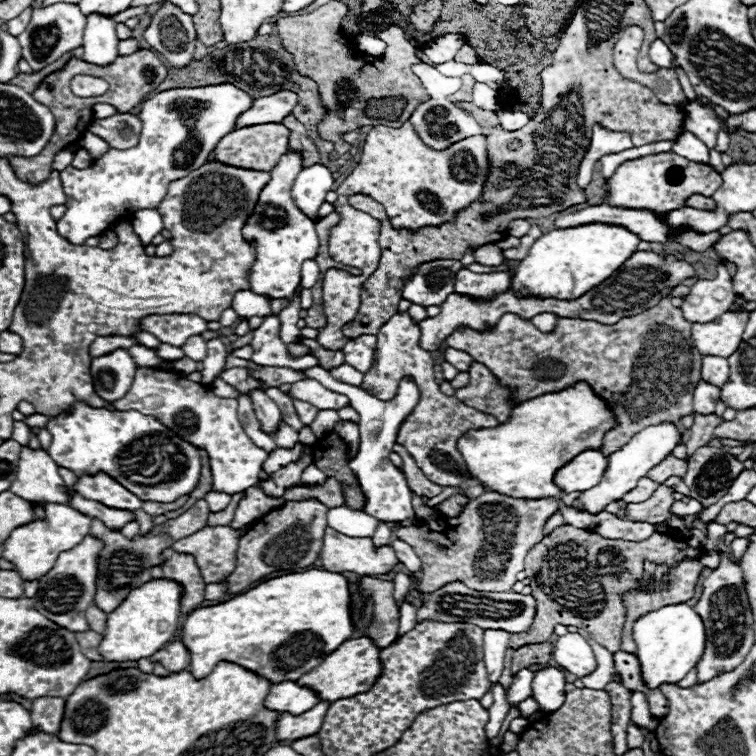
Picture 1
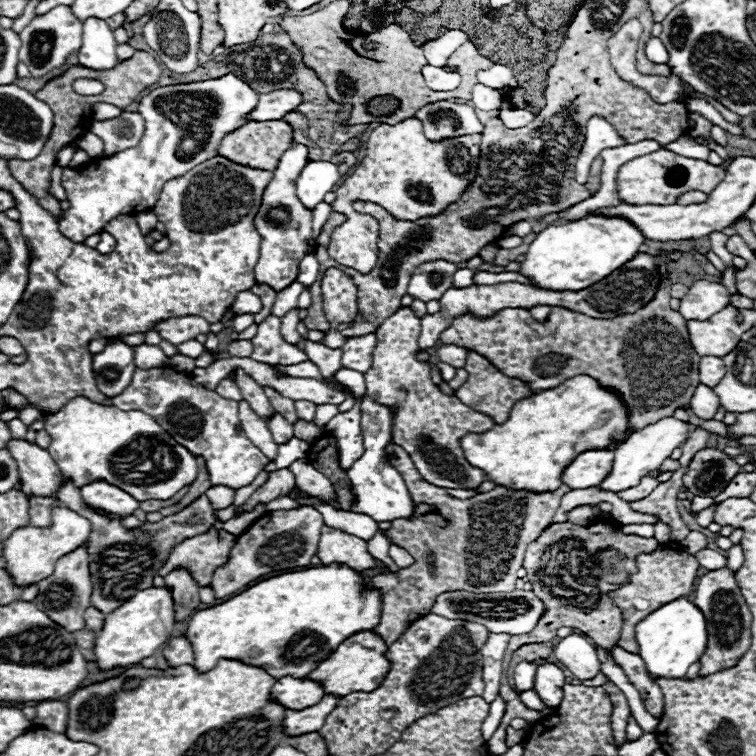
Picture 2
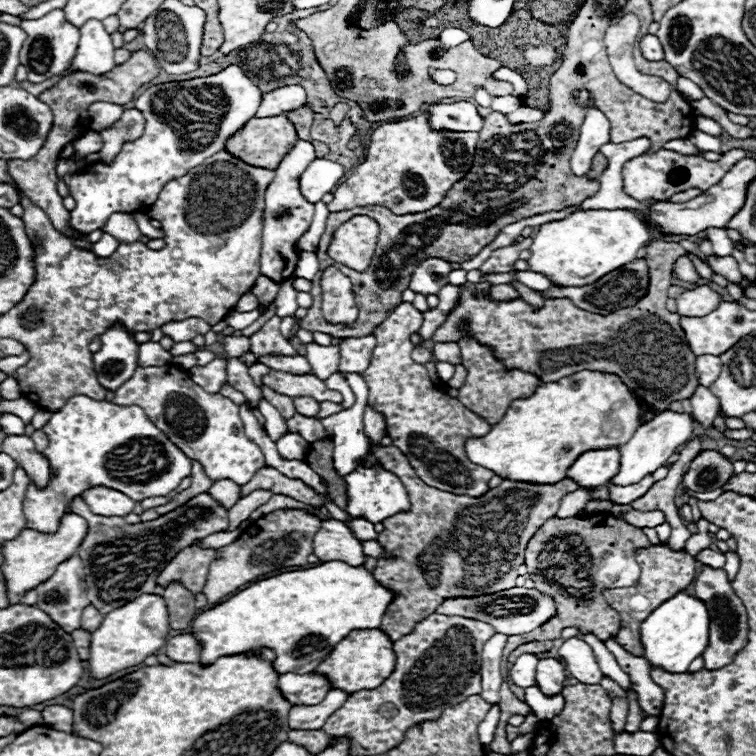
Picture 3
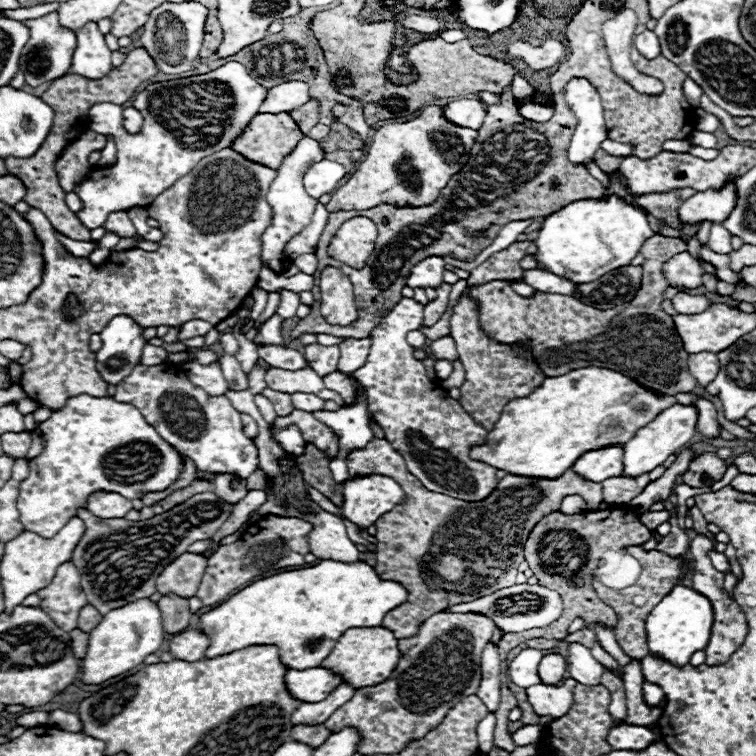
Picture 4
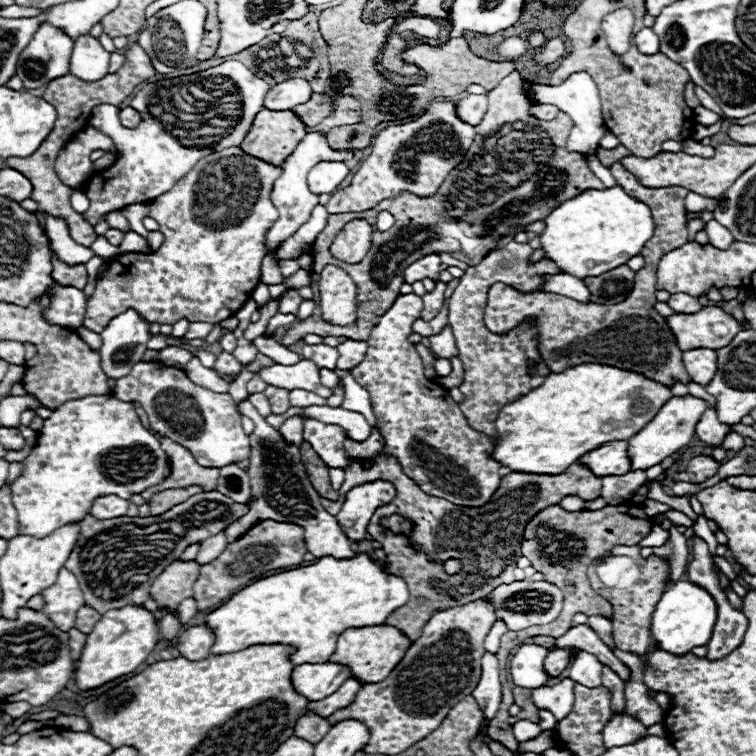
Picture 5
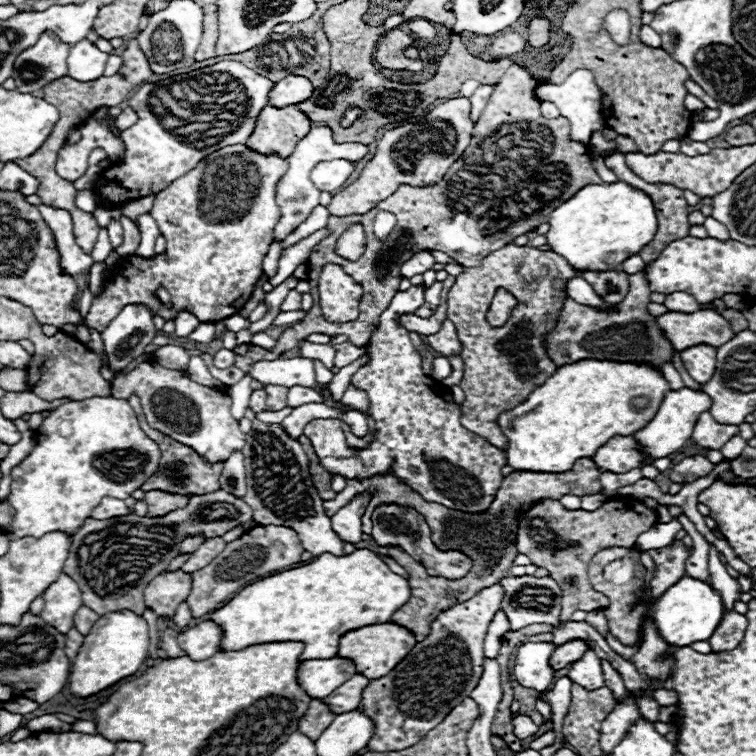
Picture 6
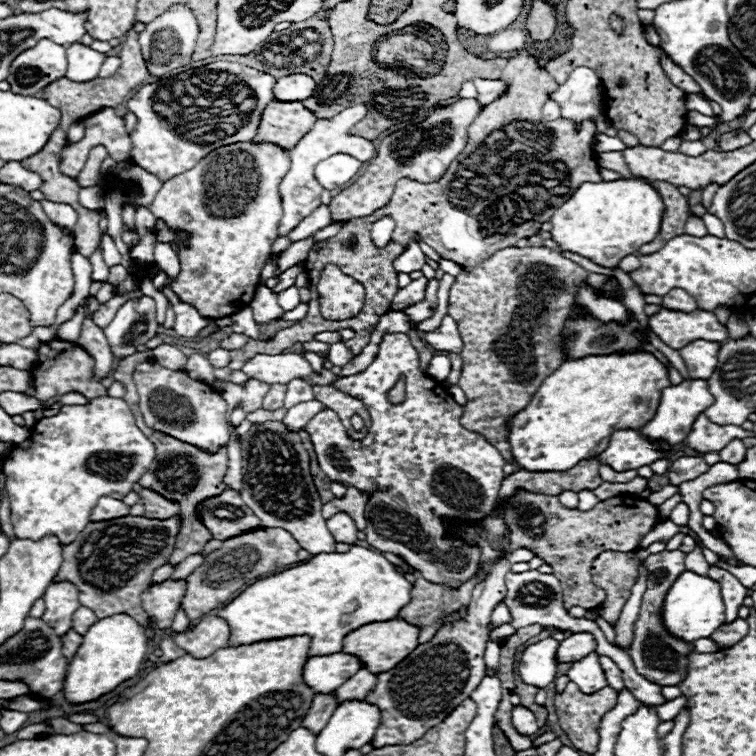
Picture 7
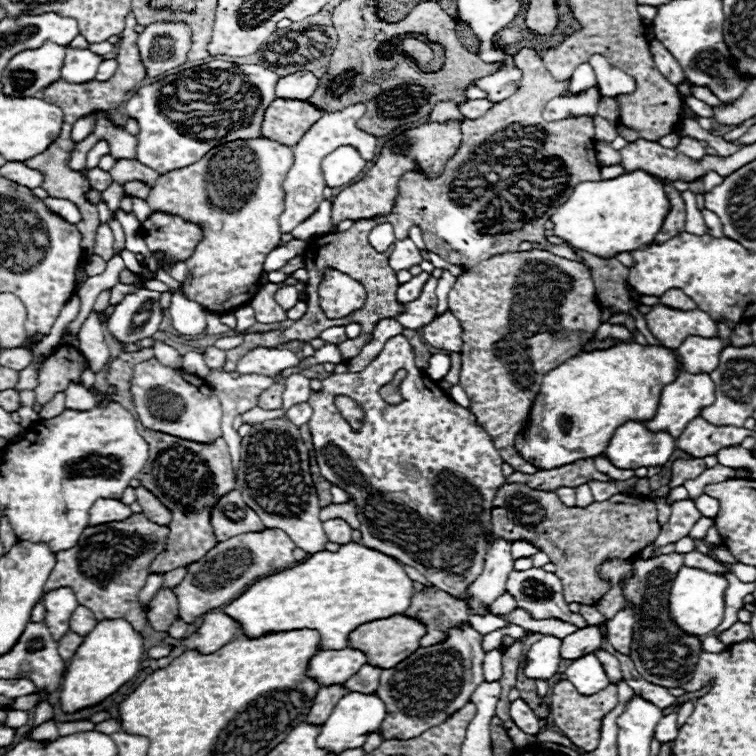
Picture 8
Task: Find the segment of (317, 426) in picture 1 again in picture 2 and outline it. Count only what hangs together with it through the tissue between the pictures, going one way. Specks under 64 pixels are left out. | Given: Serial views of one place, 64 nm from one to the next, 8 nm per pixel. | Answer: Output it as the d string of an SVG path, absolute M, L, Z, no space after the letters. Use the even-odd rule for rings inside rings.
M320 404L318 406L318 412L316 412L316 418L314 418L314 422L318 424L318 426L326 426L326 422L332 418L332 416L336 416L338 414L338 406L336 404Z

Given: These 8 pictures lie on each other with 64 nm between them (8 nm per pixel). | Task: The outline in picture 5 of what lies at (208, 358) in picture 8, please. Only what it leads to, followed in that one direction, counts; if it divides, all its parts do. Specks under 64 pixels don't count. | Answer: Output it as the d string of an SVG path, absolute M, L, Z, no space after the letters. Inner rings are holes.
M220 352L216 356L216 366L214 368L222 374L236 374L236 372L240 372L240 362L234 358L234 354Z

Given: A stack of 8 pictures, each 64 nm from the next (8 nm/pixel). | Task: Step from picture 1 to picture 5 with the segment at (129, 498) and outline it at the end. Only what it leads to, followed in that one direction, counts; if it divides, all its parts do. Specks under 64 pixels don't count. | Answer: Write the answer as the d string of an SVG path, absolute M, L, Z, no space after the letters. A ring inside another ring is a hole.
M102 496L102 498L96 498L90 514L98 520L108 520L108 518L126 516L126 510L128 510L128 500L118 496Z

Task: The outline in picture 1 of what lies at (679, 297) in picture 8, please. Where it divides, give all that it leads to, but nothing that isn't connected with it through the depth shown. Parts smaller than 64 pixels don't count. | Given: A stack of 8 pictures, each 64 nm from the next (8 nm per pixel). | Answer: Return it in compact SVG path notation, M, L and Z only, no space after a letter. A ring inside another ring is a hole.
M720 262L717 271L714 280L698 280L690 288L690 294L684 298L680 310L688 322L704 324L732 308L736 300L736 294L732 290L732 278L728 276L728 270Z

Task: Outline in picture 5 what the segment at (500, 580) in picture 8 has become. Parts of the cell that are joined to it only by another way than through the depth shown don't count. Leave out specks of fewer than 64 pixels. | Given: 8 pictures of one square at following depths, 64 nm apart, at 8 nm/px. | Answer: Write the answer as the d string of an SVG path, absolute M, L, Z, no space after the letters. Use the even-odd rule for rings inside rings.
M472 600L464 606L442 610L428 620L422 636L412 642L406 656L390 672L388 678L374 684L364 684L356 696L356 702L332 714L328 720L336 724L348 716L354 716L368 724L370 740L364 746L366 754L400 754L428 732L436 730L448 710L468 696L482 674L480 656L484 656L484 638L496 622L496 610L488 600Z

